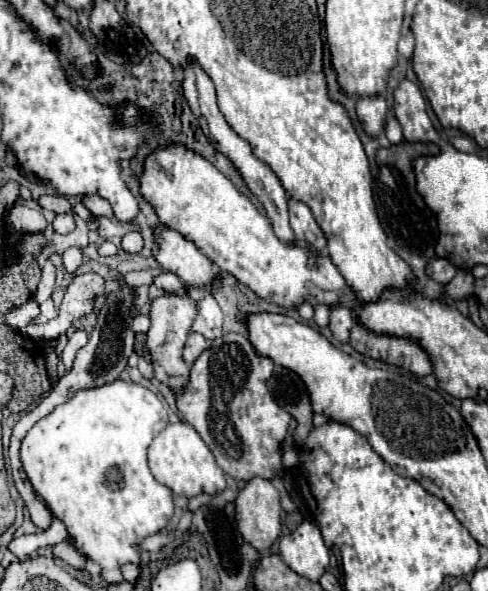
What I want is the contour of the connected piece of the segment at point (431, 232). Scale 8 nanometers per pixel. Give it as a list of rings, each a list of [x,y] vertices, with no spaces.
[[[403,141],[399,145],[391,145],[389,149],[377,151],[377,165],[379,165],[379,183],[373,185],[373,197],[377,205],[377,215],[389,239],[395,239],[401,247],[407,247],[411,253],[421,255],[425,259],[435,259],[435,245],[437,245],[437,221],[431,209],[425,205],[423,197],[415,189],[415,173],[413,161],[421,155],[435,155],[439,149],[437,145],[423,145],[423,143],[409,143]]]

